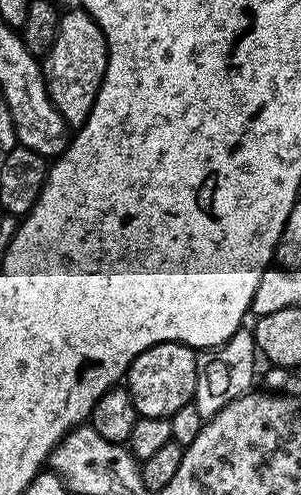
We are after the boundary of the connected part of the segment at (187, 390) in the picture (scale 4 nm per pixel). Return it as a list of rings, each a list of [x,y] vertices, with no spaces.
[[[158,343],[138,355],[127,368],[125,386],[140,417],[170,419],[181,405],[192,402],[197,385],[197,351],[184,343]]]

